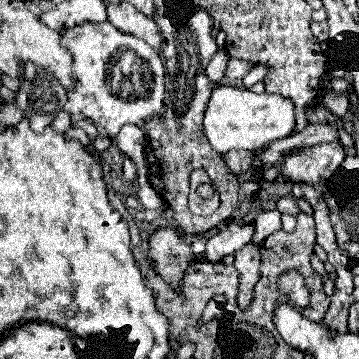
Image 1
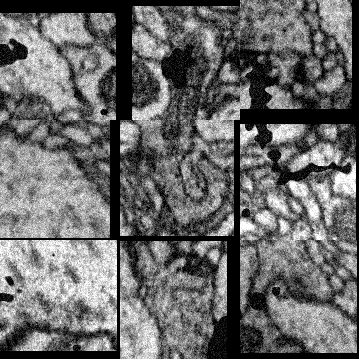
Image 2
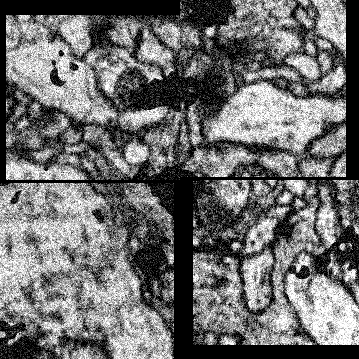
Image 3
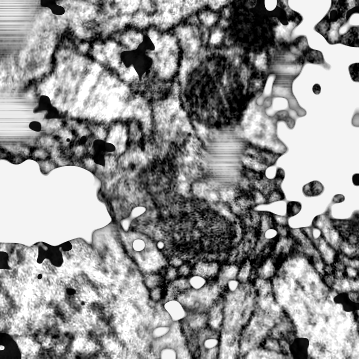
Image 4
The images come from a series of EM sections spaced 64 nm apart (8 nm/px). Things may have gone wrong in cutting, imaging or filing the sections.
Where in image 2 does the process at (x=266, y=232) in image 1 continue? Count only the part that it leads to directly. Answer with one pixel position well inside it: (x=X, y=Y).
(x=268, y=219)

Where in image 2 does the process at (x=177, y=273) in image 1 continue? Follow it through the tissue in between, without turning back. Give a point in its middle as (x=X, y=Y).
(x=162, y=252)

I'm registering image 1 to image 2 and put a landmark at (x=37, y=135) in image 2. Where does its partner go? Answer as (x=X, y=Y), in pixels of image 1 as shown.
(x=55, y=134)

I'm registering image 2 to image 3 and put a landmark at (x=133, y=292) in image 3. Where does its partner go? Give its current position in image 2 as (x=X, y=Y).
(x=128, y=291)

